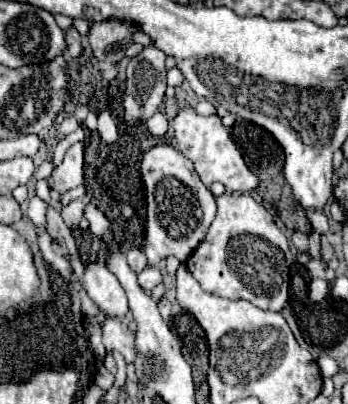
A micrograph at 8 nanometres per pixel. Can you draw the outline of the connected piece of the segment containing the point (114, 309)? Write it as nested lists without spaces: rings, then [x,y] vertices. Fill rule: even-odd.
[[[89,262],[83,274],[83,288],[87,290],[89,298],[101,308],[107,316],[123,318],[129,310],[127,296],[115,274],[99,262]]]

